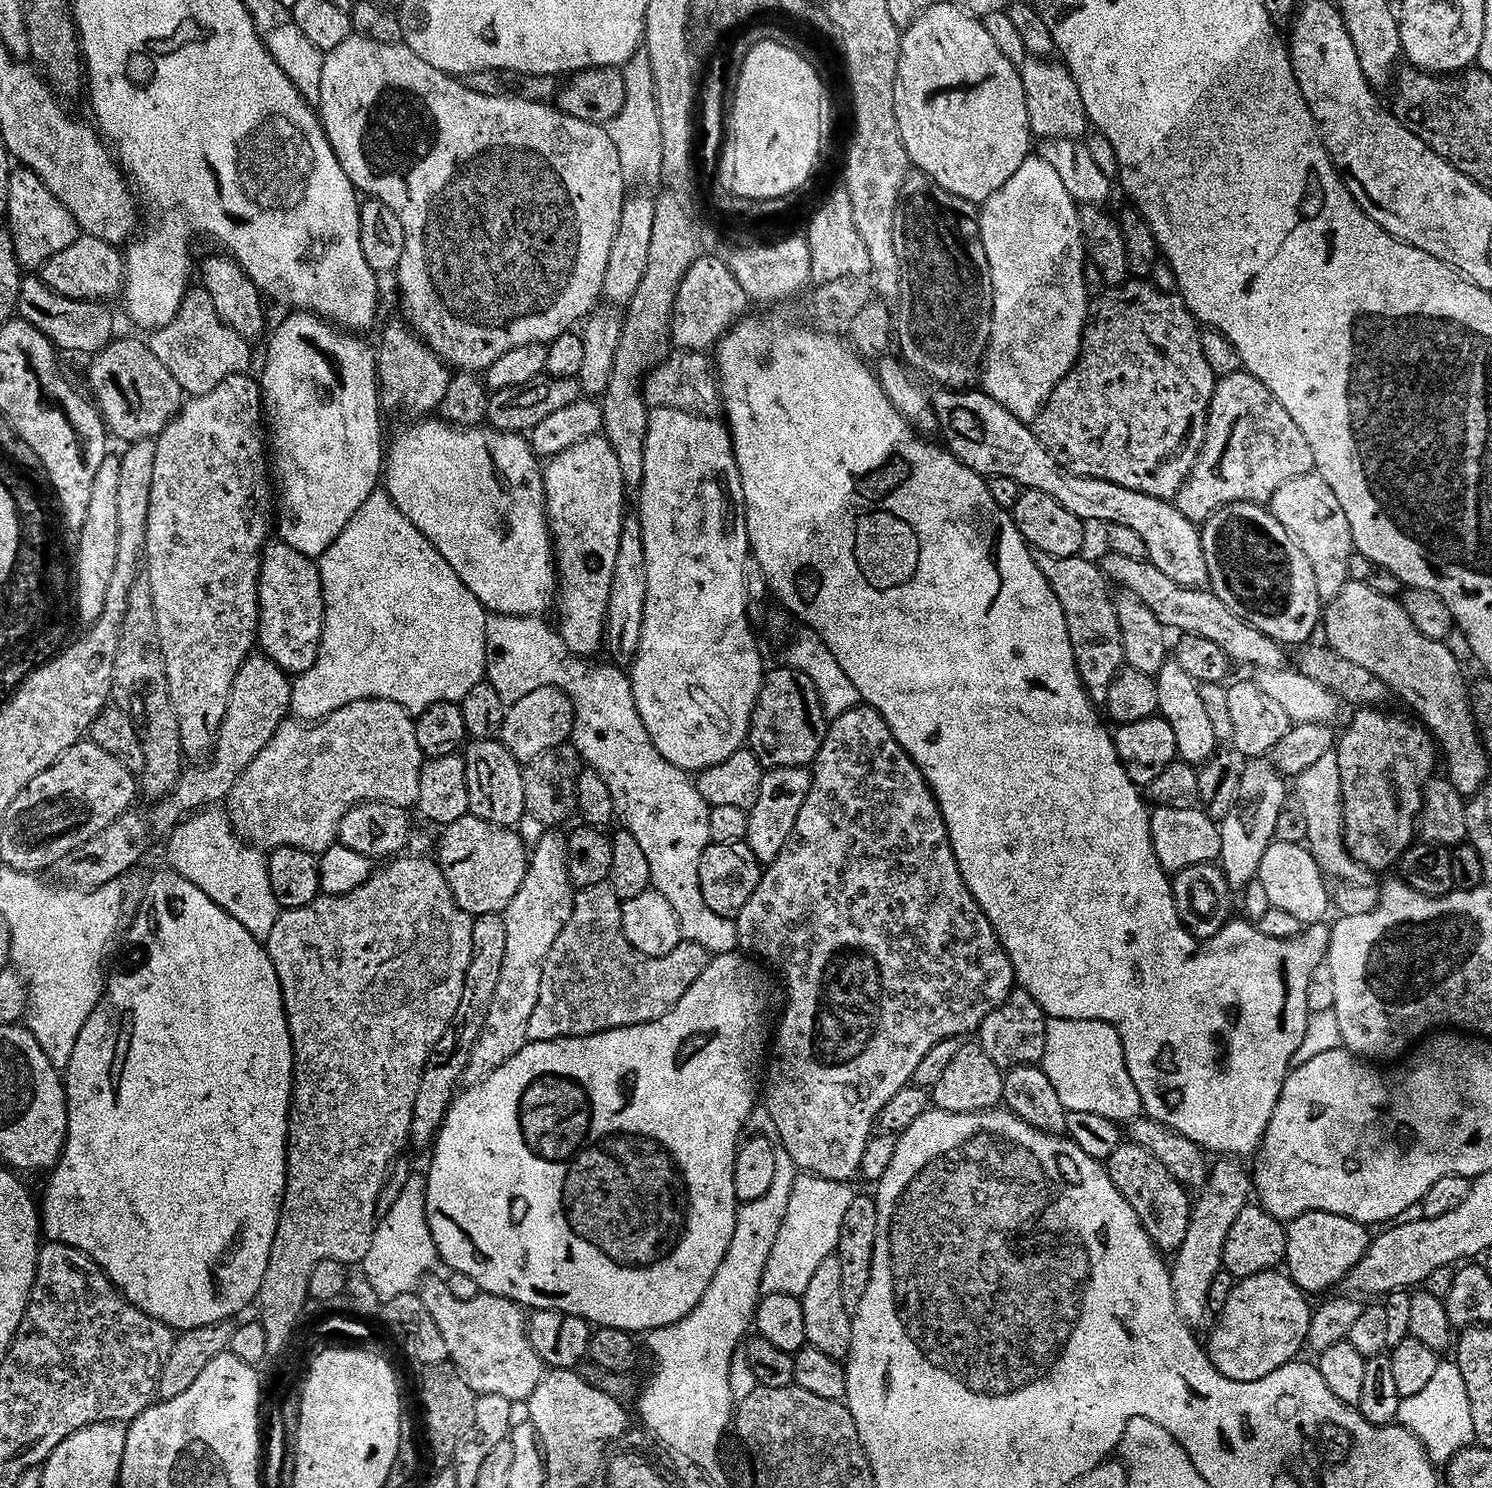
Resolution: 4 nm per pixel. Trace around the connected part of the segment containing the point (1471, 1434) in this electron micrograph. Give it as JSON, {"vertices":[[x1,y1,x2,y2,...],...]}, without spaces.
{"vertices":[[1441,1362,1433,1380,1422,1389,1422,1394,1401,1400,1396,1419,1399,1427,1418,1437,1420,1445,1428,1451,1428,1457,1437,1466,1446,1466,1463,1448,1473,1447,1476,1440,1470,1394,1466,1390,1462,1370,1454,1362]]}

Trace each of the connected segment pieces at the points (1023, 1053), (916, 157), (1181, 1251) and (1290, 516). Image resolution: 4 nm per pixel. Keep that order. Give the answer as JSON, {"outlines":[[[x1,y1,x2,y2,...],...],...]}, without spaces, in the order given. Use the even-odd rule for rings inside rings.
{"outlines":[[[1017,989,1003,1006,996,1008,983,1020,978,1033,979,1046,1004,1072,1022,1065,1039,1065,1045,1056,1047,1021,1048,1017,1038,1006,1037,1000,1024,989]],[[990,84,990,90,984,90,984,100,978,96,980,92,968,94,968,98,942,98,934,102,934,106,926,108,924,116,912,116,912,111,904,108,902,131,904,149,908,151,909,161,919,171,950,194,967,200,970,204,982,206,994,194,998,194,998,190,1002,190,1002,186,1006,186,1006,182,1010,182,1010,178,1014,178,1014,174,1018,174,1018,170,1030,159,1034,152,1034,137,1024,88,1010,88,1002,96,1000,86]],[[1220,1158,1211,1165,1208,1182,1199,1193,1200,1201,1197,1199,1192,1209,1186,1242,1182,1242,1182,1246,1174,1253,1173,1260,1176,1261,1170,1264,1176,1309,1189,1326,1197,1326,1207,1318,1208,1299,1212,1296,1216,1275,1221,1275,1224,1267,1224,1251,1230,1226,1238,1222,1238,1214,1242,1214,1242,1210,1250,1204,1250,1172,1240,1164,1243,1163,1232,1158]],[[1318,474,1294,478,1274,493,1270,511,1272,517,1291,534,1292,541,1300,547,1302,554,1310,558,1314,578,1318,578,1321,601,1333,600,1350,582,1348,563,1356,546,1350,518,1346,518,1346,510,1342,510,1338,494,1334,494,1334,490,1330,490,1330,486]]]}

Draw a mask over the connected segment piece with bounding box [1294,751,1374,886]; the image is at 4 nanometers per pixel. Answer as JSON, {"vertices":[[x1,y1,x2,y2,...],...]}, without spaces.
{"vertices":[[1335,751,1328,752,1326,758,1314,762,1310,770,1306,770,1295,781,1294,796,1298,799,1298,807,1306,814,1307,847,1312,857,1320,864,1320,869,1329,877,1346,883,1356,883,1358,886,1368,886,1373,883,1373,873,1357,862,1348,853,1344,844,1344,803,1342,802,1342,782,1338,770,1338,758]]}

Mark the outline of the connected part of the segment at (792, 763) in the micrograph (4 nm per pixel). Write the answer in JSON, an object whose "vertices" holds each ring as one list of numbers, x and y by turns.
{"vertices":[[787,666,767,673,760,687,752,729,748,731,750,751,766,770,774,768,808,768,815,765,828,737,830,721,824,713,818,690,806,674]]}

